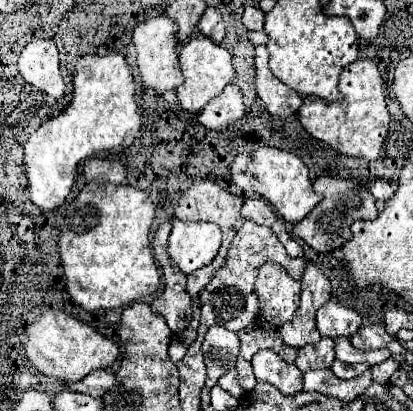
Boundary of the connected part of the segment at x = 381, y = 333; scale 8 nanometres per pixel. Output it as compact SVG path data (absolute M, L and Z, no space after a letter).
M367 325L363 329L359 329L357 333L351 335L351 343L357 347L357 349L383 349L387 347L389 341L393 341L395 337L391 337L383 325Z

